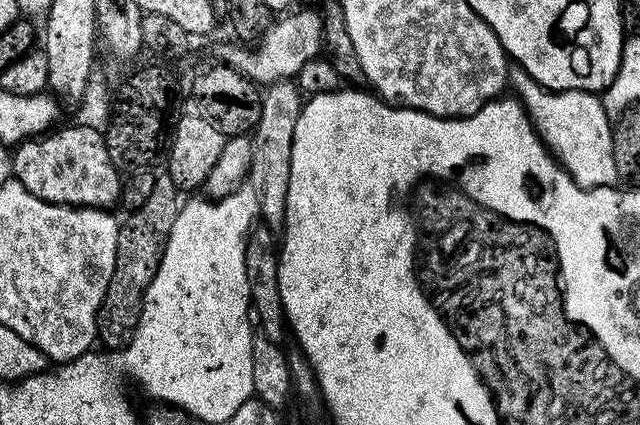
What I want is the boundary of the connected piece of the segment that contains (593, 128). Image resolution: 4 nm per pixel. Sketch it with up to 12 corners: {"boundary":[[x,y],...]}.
{"boundary":[[510,87],[579,187],[610,187],[613,120],[599,94]]}

